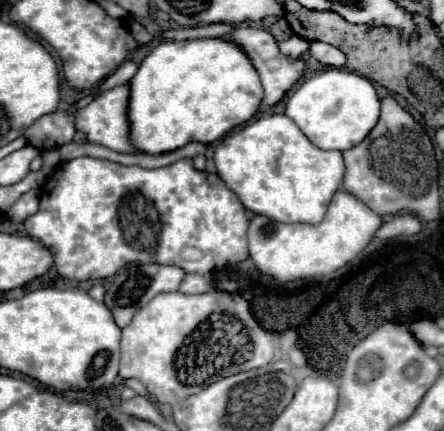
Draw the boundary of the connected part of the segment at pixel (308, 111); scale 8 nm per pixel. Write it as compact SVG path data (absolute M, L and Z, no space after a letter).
M328 69L306 79L288 99L286 115L320 149L346 151L358 145L380 117L380 97L370 79L346 69Z

